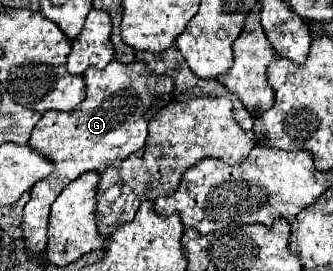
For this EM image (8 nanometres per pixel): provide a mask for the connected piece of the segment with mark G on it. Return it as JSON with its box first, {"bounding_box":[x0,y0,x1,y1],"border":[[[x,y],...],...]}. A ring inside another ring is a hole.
{"bounding_box":[23,59,173,253],"border":[[[113,59],[105,69],[89,67],[85,73],[87,97],[73,111],[45,111],[35,125],[29,145],[55,163],[53,173],[35,183],[31,189],[31,201],[23,211],[23,237],[27,253],[43,253],[47,245],[47,227],[51,205],[57,195],[75,181],[79,175],[97,171],[101,173],[109,165],[119,165],[131,153],[139,151],[147,139],[147,125],[151,117],[173,97],[173,79],[153,73],[147,63],[121,63]]]}

